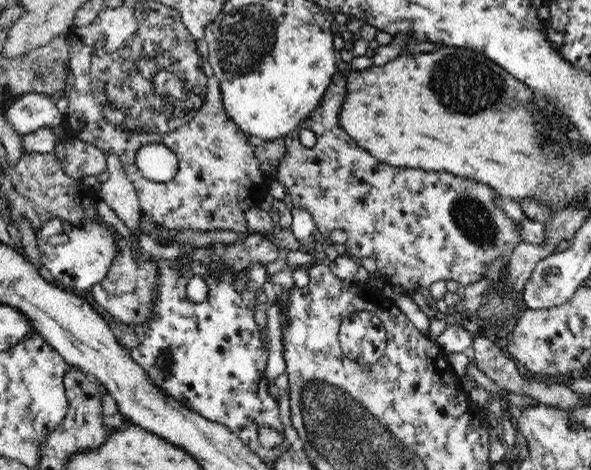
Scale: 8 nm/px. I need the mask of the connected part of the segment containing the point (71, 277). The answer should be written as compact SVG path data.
M50 217L36 231L37 246L40 249L40 261L50 270L55 283L61 287L74 287L89 290L93 285L106 279L110 267L114 265L114 241L108 229L94 223L74 225L60 217Z

